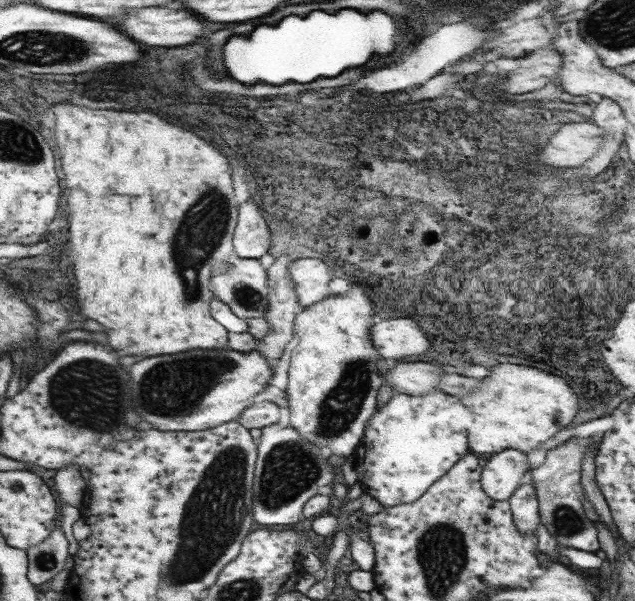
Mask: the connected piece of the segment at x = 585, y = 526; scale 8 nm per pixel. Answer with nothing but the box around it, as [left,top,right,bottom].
[531,437,600,552]

